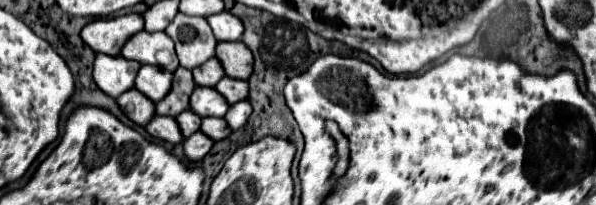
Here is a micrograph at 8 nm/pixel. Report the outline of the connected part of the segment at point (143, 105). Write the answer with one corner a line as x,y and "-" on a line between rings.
137,89
125,91
123,95
119,95
117,101
119,101
121,109
125,109
129,119
135,121
137,125
145,127
151,121
151,117
155,115
155,103

